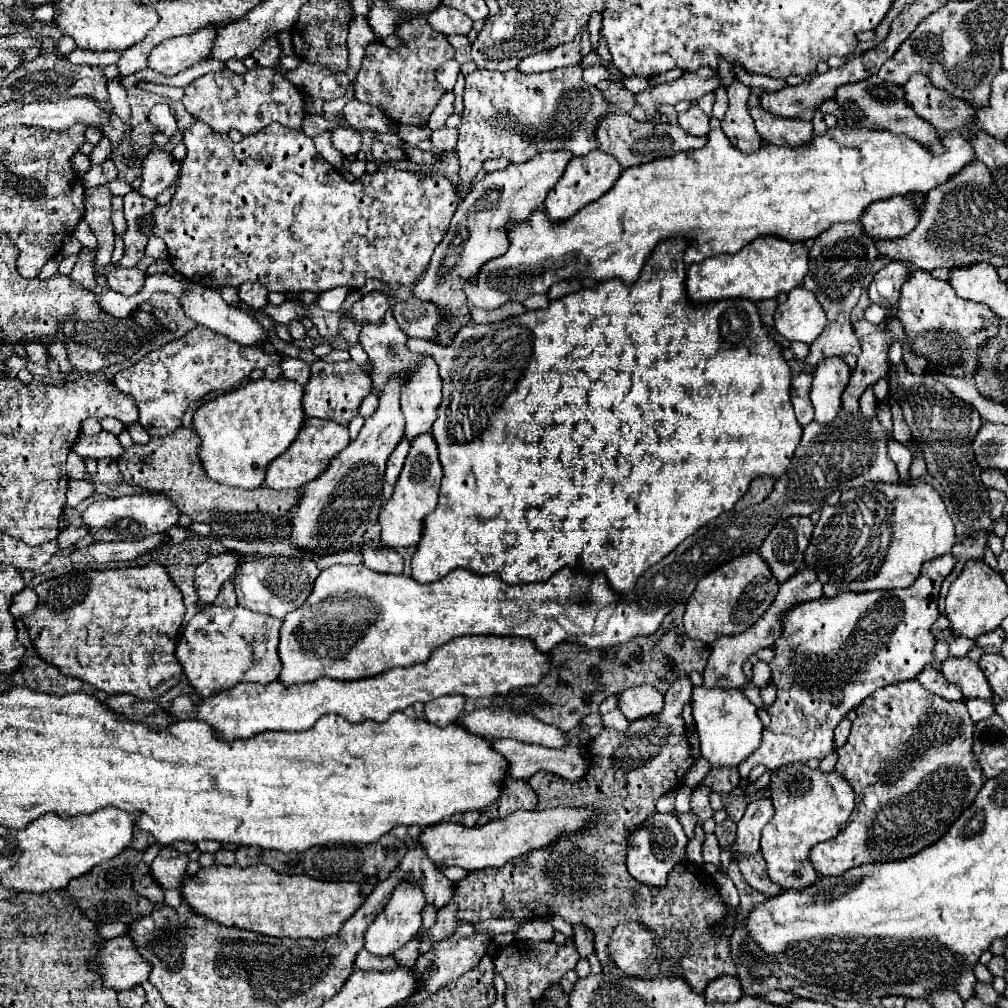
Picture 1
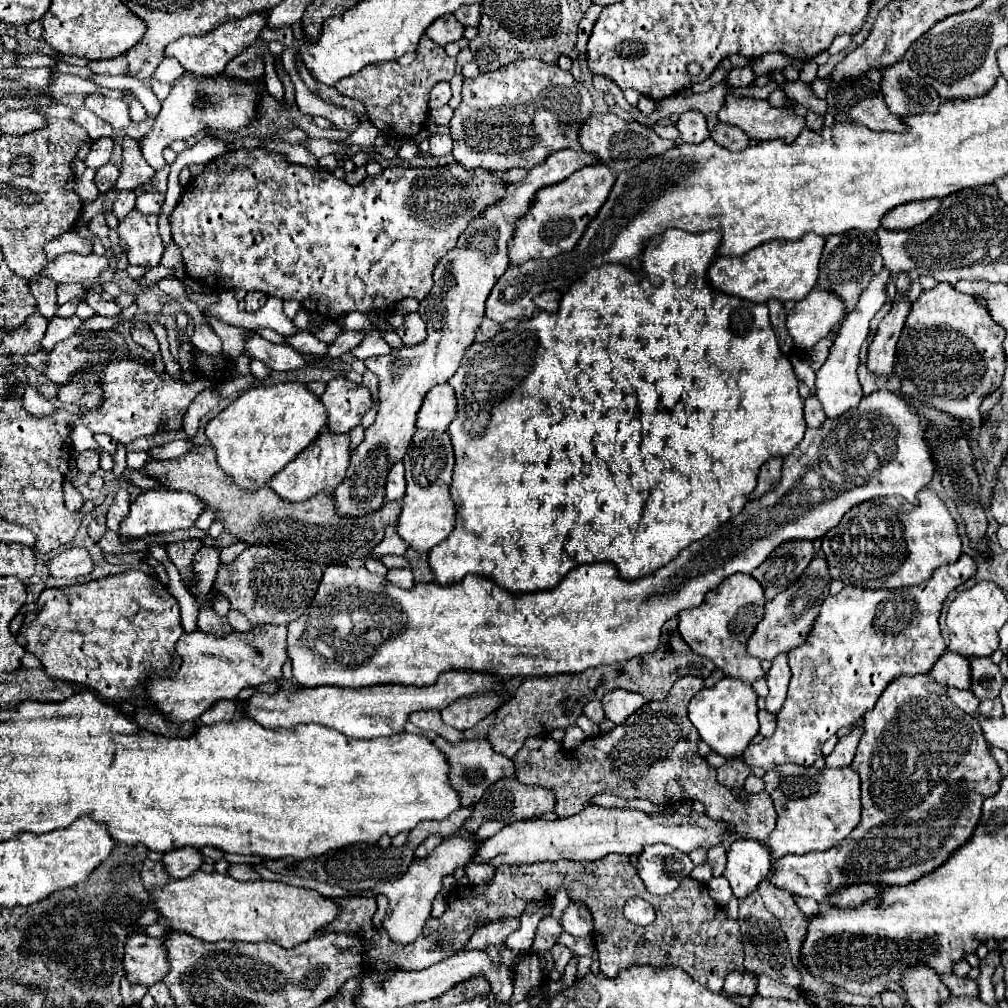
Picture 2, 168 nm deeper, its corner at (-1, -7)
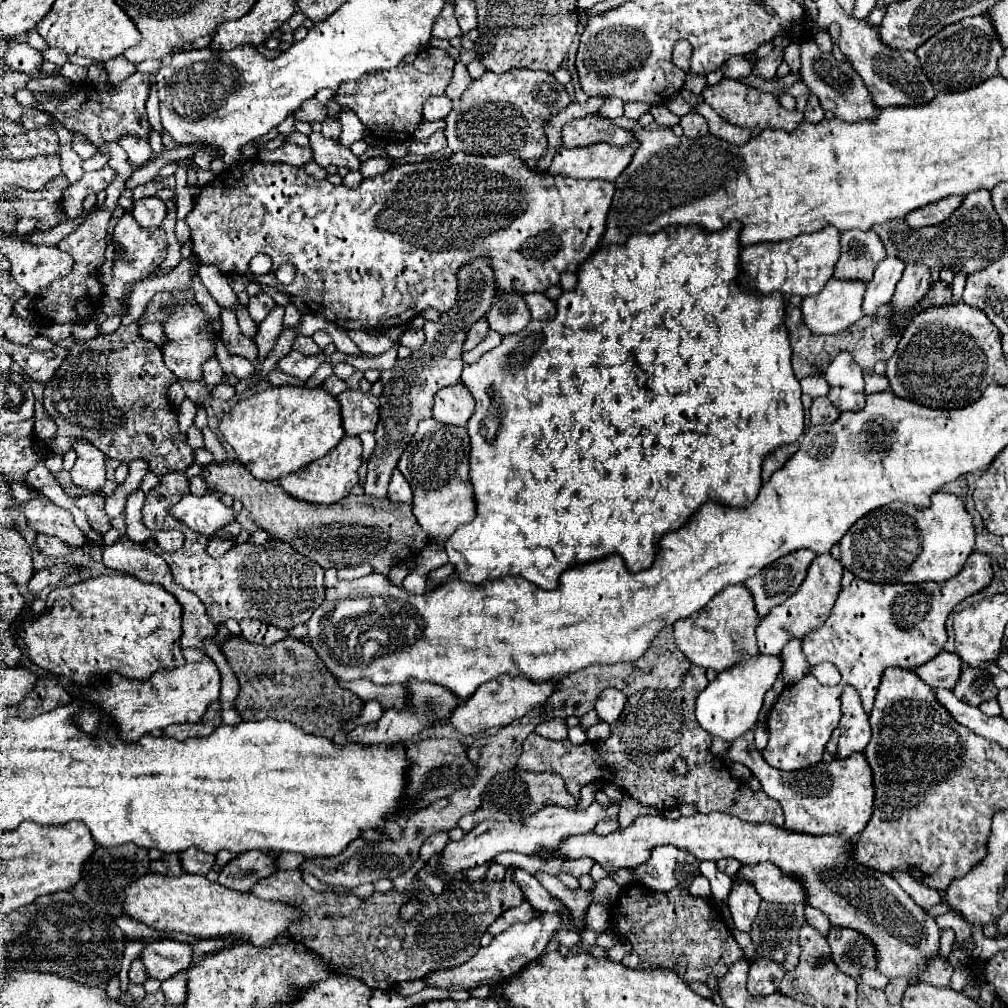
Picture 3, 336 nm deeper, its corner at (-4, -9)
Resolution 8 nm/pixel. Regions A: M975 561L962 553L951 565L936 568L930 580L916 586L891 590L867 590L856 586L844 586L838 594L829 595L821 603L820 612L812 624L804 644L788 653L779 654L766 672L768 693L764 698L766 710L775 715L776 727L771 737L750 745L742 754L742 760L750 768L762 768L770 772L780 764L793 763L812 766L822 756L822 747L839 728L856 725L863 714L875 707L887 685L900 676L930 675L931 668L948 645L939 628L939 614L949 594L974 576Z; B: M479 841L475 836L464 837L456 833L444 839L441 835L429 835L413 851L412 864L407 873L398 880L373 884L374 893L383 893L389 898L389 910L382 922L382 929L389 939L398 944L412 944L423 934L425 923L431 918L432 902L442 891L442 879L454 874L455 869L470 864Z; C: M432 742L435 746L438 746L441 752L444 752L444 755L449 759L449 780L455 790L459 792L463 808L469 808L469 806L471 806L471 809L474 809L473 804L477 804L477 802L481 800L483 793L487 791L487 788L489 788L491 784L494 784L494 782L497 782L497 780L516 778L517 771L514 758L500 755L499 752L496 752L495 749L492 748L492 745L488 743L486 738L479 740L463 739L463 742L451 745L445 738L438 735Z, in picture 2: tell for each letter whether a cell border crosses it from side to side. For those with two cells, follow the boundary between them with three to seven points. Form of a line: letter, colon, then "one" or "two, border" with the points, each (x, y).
A: two, border (786, 653), (791, 675), (787, 685), (786, 696), (776, 714)
B: two, border (443, 838), (429, 854), (415, 857)
C: one

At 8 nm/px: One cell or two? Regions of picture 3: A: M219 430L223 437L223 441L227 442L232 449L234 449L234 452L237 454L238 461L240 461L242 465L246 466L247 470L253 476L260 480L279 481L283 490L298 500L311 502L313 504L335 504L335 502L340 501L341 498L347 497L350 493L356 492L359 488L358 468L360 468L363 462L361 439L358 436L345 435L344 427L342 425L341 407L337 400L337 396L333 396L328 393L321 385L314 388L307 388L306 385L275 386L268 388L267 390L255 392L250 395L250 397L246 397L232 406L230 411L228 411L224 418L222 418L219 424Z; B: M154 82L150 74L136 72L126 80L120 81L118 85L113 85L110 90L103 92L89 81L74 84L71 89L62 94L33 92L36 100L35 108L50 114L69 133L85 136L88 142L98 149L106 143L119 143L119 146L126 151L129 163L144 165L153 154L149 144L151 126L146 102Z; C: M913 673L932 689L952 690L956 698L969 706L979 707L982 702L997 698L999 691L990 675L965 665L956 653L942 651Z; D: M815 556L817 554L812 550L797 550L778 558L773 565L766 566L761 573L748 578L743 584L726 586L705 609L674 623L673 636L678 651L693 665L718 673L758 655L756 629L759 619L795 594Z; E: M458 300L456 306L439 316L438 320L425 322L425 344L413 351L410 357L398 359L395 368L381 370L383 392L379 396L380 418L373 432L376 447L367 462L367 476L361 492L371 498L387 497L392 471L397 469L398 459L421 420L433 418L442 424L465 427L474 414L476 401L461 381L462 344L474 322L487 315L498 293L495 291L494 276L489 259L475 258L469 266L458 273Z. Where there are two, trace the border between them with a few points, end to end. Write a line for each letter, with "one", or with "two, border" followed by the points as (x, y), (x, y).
A: two, border (344, 434), (338, 443), (325, 454), (278, 480)
B: two, border (148, 140), (143, 137), (128, 135), (119, 143)
C: two, border (964, 664), (960, 668), (952, 690)
D: two, border (743, 583), (753, 599), (753, 605), (759, 618)
E: two, border (460, 381), (442, 387), (434, 395), (433, 416)

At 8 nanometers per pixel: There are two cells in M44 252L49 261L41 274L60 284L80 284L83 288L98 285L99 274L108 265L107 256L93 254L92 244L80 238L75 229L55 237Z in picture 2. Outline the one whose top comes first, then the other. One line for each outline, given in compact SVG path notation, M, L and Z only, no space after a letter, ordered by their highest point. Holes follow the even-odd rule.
M73 229L69 232L64 232L62 236L55 237L55 240L45 245L44 252L49 259L69 252L86 255L92 252L92 244L87 239L80 238L75 229Z
M69 252L50 259L41 276L53 279L58 285L80 284L83 288L91 288L98 285L99 274L107 265L108 258L105 255Z

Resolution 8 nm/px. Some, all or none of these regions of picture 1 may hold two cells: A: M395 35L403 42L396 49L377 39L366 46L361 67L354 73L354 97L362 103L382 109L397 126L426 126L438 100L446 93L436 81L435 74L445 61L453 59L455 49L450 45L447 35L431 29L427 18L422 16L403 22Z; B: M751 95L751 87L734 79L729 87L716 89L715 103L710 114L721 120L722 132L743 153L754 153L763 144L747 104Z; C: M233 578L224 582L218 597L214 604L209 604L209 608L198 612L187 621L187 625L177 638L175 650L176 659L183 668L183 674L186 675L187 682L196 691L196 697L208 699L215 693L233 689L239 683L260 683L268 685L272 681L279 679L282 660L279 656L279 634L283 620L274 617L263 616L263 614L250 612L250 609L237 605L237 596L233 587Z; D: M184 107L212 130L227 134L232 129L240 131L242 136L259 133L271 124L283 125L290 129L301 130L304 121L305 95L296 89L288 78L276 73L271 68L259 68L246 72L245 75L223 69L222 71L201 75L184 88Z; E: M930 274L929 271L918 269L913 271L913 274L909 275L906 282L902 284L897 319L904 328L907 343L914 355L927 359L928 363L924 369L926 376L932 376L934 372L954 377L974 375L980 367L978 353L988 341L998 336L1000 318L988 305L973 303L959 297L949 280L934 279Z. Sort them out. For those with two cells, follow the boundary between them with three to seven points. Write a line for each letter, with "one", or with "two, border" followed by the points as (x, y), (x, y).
A: one
B: two, border (726, 88), (727, 105), (724, 117), (721, 120)
C: two, border (212, 604), (218, 604), (223, 607), (237, 606)
D: one
E: one

